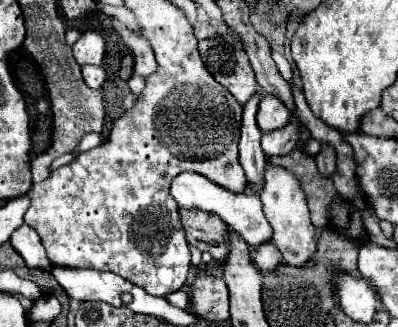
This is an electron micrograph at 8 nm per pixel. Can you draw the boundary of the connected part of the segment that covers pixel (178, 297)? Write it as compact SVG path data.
M179 290L179 292L171 292L165 296L165 300L177 308L189 308L189 294L185 290Z

